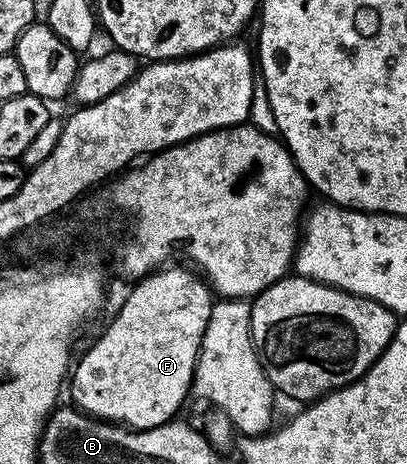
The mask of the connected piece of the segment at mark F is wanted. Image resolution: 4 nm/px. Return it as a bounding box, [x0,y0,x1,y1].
[67,263,215,430]

